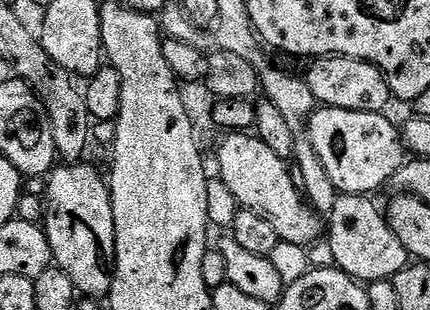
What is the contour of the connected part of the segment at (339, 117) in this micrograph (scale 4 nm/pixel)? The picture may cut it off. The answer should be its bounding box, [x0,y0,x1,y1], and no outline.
[305,106,407,195]

